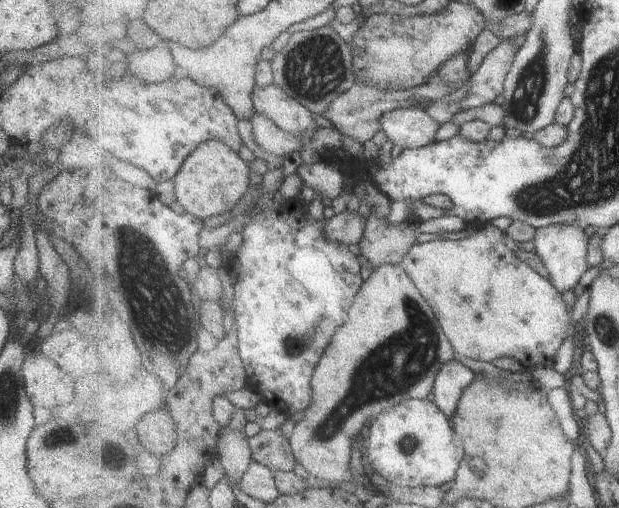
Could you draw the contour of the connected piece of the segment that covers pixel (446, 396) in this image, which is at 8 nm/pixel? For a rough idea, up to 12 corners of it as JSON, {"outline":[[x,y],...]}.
{"outline":[[459,361],[439,371],[434,403],[451,421],[477,374]]}

